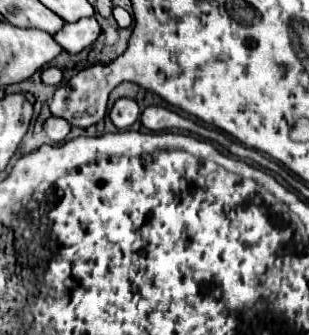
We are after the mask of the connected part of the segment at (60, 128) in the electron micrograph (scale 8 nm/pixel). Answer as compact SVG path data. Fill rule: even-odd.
M51 116L51 118L47 118L47 120L45 120L43 130L47 132L47 136L49 136L49 140L51 140L53 144L61 144L61 142L67 138L67 134L69 134L71 126L69 126L69 124L65 124L65 120Z

